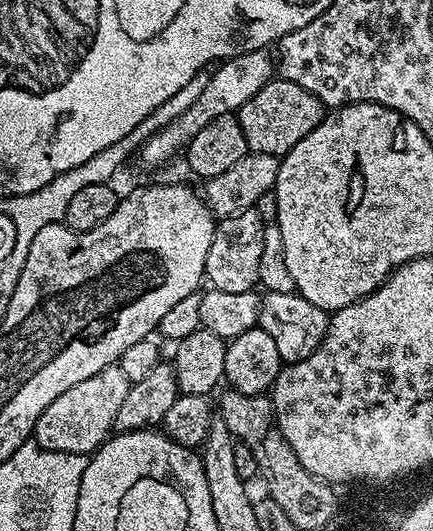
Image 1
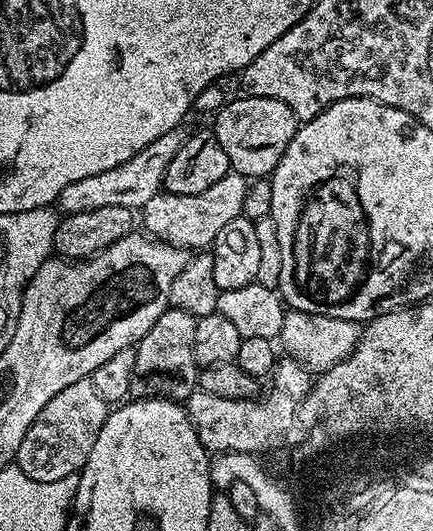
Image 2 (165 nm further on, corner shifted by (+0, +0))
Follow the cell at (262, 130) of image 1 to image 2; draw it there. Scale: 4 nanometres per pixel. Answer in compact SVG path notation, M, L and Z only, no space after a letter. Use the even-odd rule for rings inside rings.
M240 94L237 100L229 99L225 102L214 114L213 120L216 121L210 125L210 131L213 136L218 138L218 142L222 142L222 146L226 150L229 169L249 178L271 177L282 158L282 154L286 154L286 146L290 146L298 127L294 110L290 110L290 106L286 106L286 102L282 102L278 98L247 94Z

